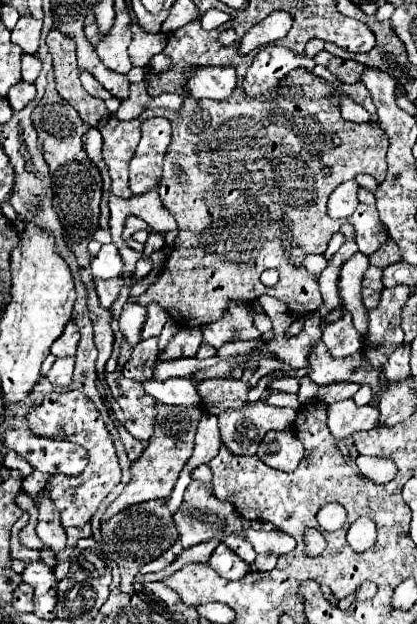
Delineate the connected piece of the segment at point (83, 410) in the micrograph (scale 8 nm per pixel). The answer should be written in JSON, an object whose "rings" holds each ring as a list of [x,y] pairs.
{"rings":[[[78,390],[50,392],[40,406],[34,406],[30,410],[26,420],[28,420],[30,430],[36,436],[76,442],[88,450],[88,468],[84,468],[82,474],[69,478],[63,473],[56,473],[50,477],[50,482],[48,482],[48,494],[54,500],[56,508],[62,512],[64,528],[70,528],[70,526],[82,528],[86,522],[90,522],[100,502],[120,482],[120,466],[118,466],[116,448],[114,448],[108,428],[102,424],[100,412],[96,410],[94,402],[88,400]]]}

